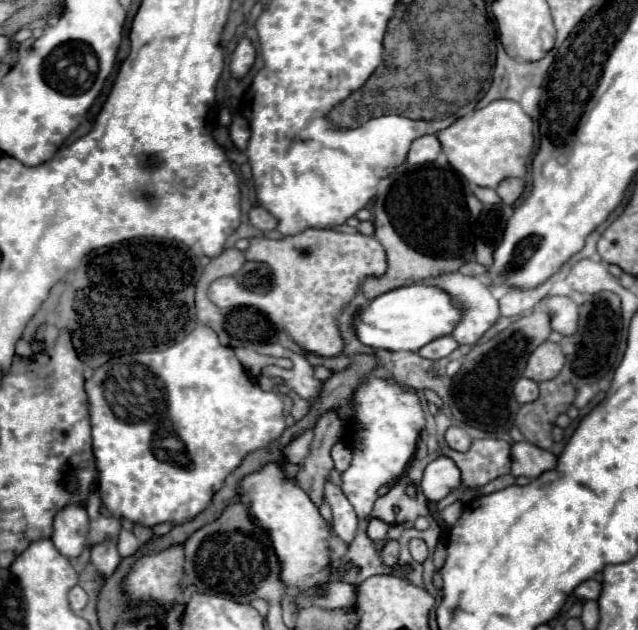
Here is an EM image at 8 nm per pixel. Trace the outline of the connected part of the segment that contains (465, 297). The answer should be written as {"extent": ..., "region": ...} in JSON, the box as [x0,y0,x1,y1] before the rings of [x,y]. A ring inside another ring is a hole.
{"extent":[437,273,499,345],"region":[[[449,273],[441,275],[437,285],[443,287],[463,309],[463,319],[455,327],[453,337],[461,345],[475,345],[479,337],[497,323],[499,301],[477,277]]]}

